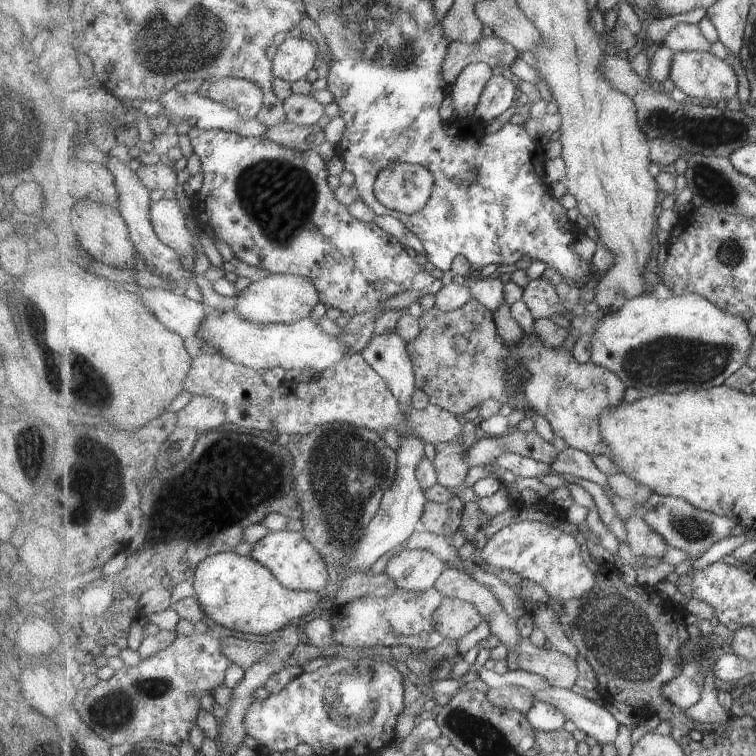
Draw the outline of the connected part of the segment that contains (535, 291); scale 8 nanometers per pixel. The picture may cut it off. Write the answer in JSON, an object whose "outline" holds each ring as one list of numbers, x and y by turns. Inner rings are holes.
{"outline":[[540,277,524,288,522,300,529,306,534,319,543,319,555,313,564,313,559,299,555,286]]}

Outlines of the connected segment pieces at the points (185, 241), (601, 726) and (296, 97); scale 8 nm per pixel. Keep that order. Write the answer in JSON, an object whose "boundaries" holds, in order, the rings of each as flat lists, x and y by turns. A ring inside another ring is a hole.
{"boundaries":[[[162,198,152,202,150,220,157,237,166,246,173,248,180,256,190,256,194,259,193,236,187,228,185,208,177,200]],[[560,687,530,690,534,701,550,703,561,710,586,735,595,738,597,743,613,745,619,734,617,718,593,700,588,700,575,692]],[[293,93,284,100,287,120,297,125,316,125,325,114,324,107,315,100,313,95]]]}

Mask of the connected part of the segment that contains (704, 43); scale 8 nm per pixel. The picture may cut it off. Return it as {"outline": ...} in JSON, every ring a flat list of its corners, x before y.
{"outline":[[677,24,666,34,663,44,671,48,676,54,688,51,706,52,711,50,711,42,701,34,697,24]]}

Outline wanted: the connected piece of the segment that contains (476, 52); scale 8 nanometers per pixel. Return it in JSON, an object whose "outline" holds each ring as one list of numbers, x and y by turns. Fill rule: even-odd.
{"outline":[[495,34,485,36,475,44,453,41,443,66,443,75,449,86,453,86,458,82,461,72,472,63,486,63,491,69,508,69,519,59,519,54,514,45]]}

